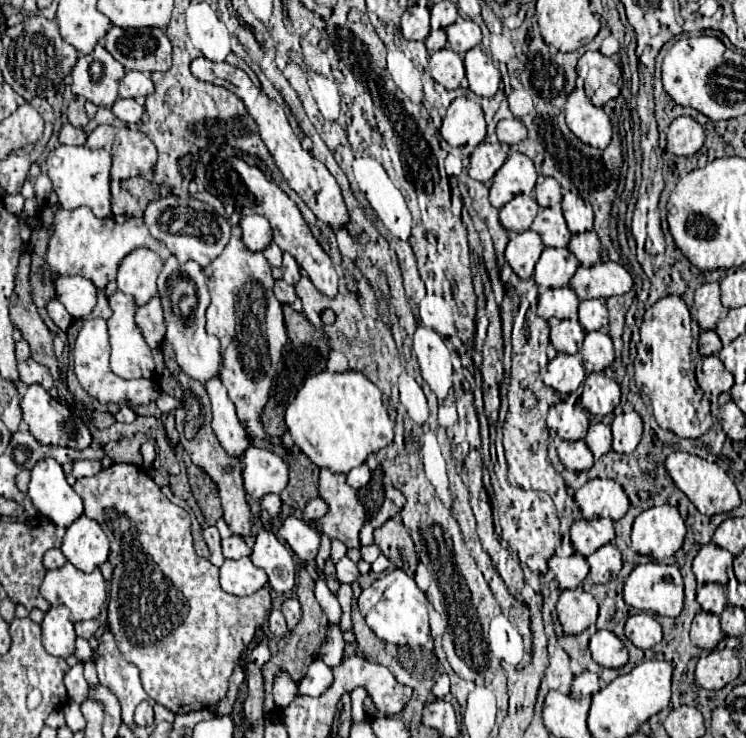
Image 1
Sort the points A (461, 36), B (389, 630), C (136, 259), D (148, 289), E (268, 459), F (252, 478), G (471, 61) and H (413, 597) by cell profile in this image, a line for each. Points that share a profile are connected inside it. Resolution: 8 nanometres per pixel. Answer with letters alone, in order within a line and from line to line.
A
B H
C D
E F
G

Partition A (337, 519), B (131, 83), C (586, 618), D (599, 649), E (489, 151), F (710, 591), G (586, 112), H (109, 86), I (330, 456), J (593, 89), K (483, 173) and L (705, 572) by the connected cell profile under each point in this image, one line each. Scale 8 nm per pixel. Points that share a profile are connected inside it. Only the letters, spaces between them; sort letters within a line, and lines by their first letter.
A
B
C
D
E K
F
G
H
I
J
L

